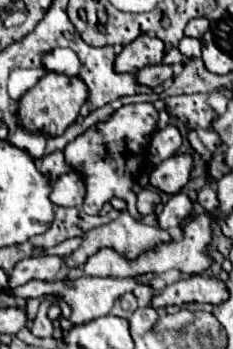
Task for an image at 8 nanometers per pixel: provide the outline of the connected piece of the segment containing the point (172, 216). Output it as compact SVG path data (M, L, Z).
M177 192L169 198L169 202L163 206L163 212L159 214L159 226L163 230L169 230L173 226L181 226L193 212L193 202L187 194Z

